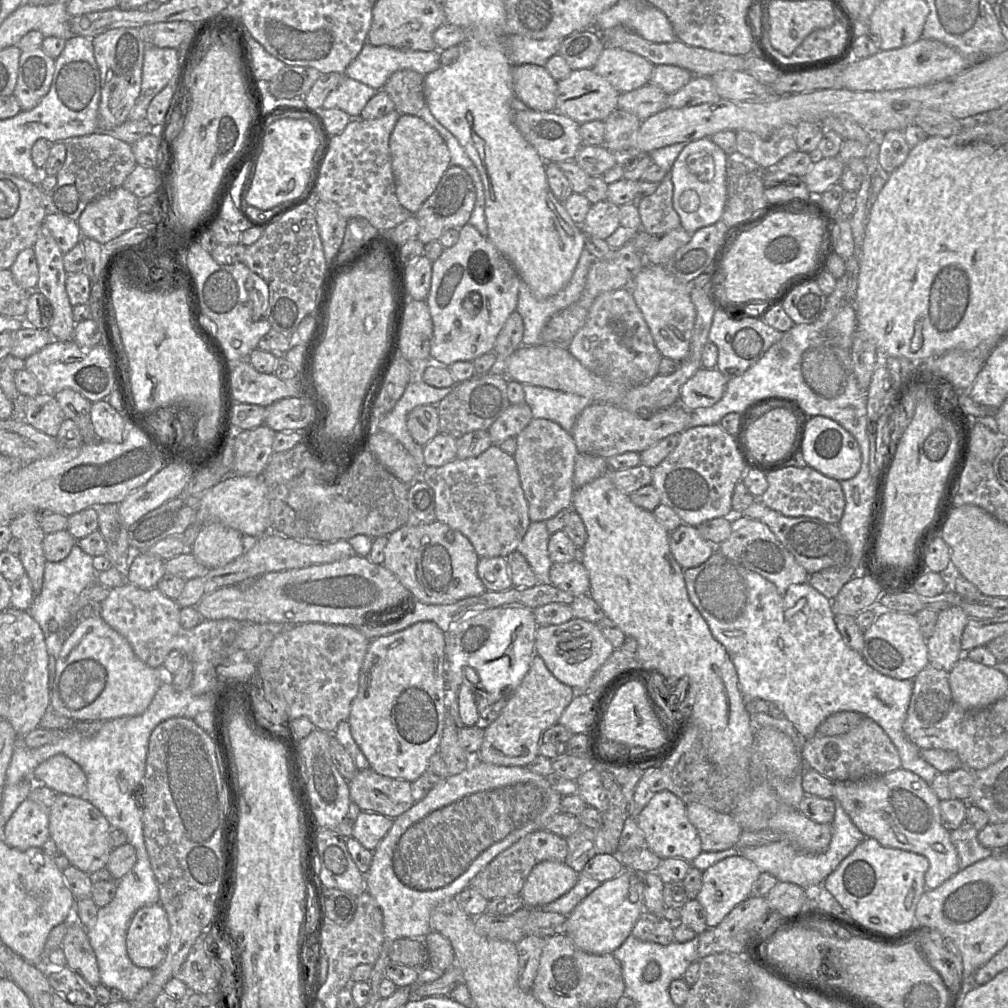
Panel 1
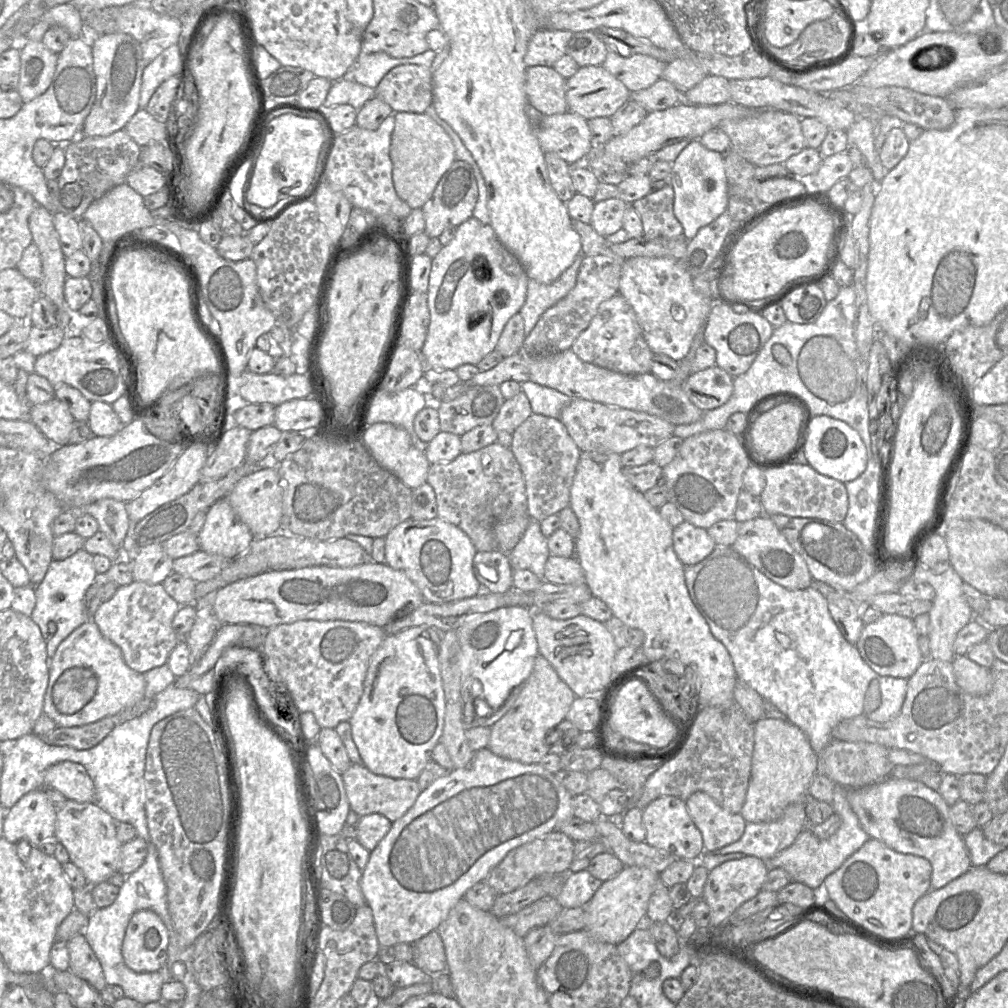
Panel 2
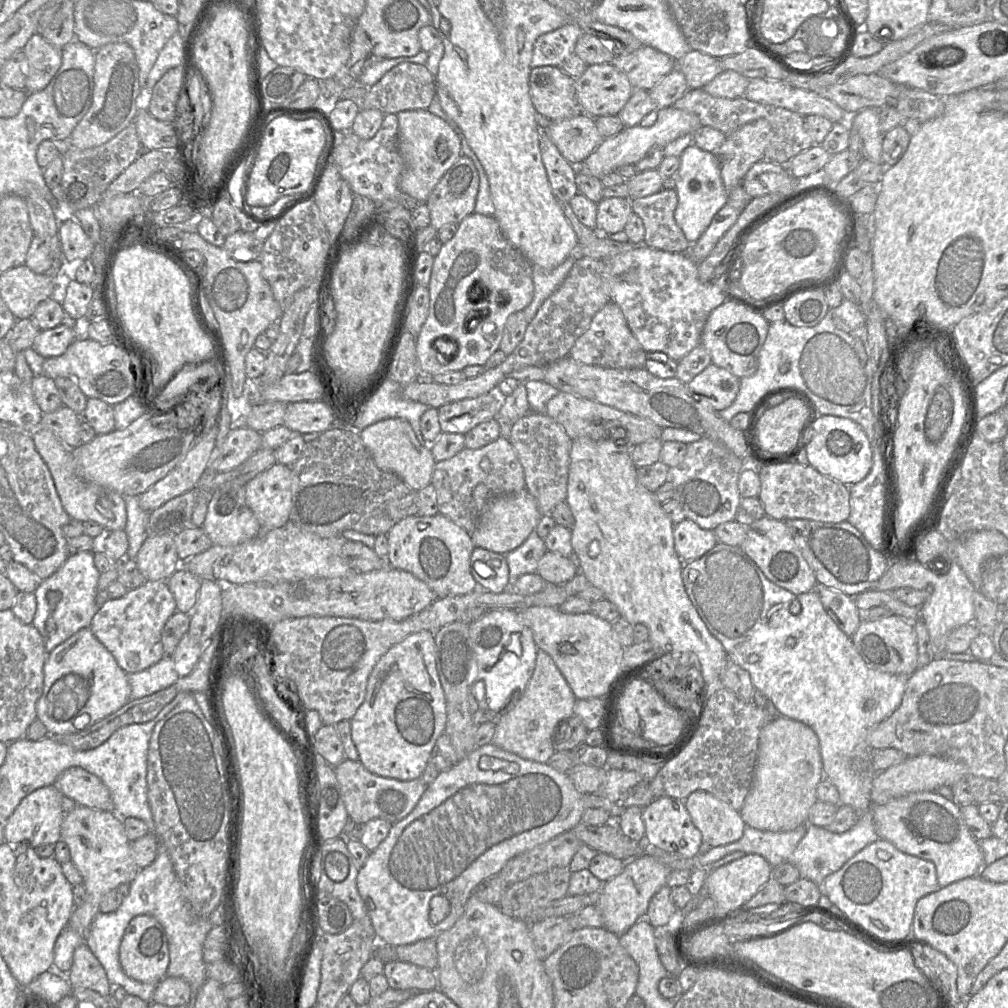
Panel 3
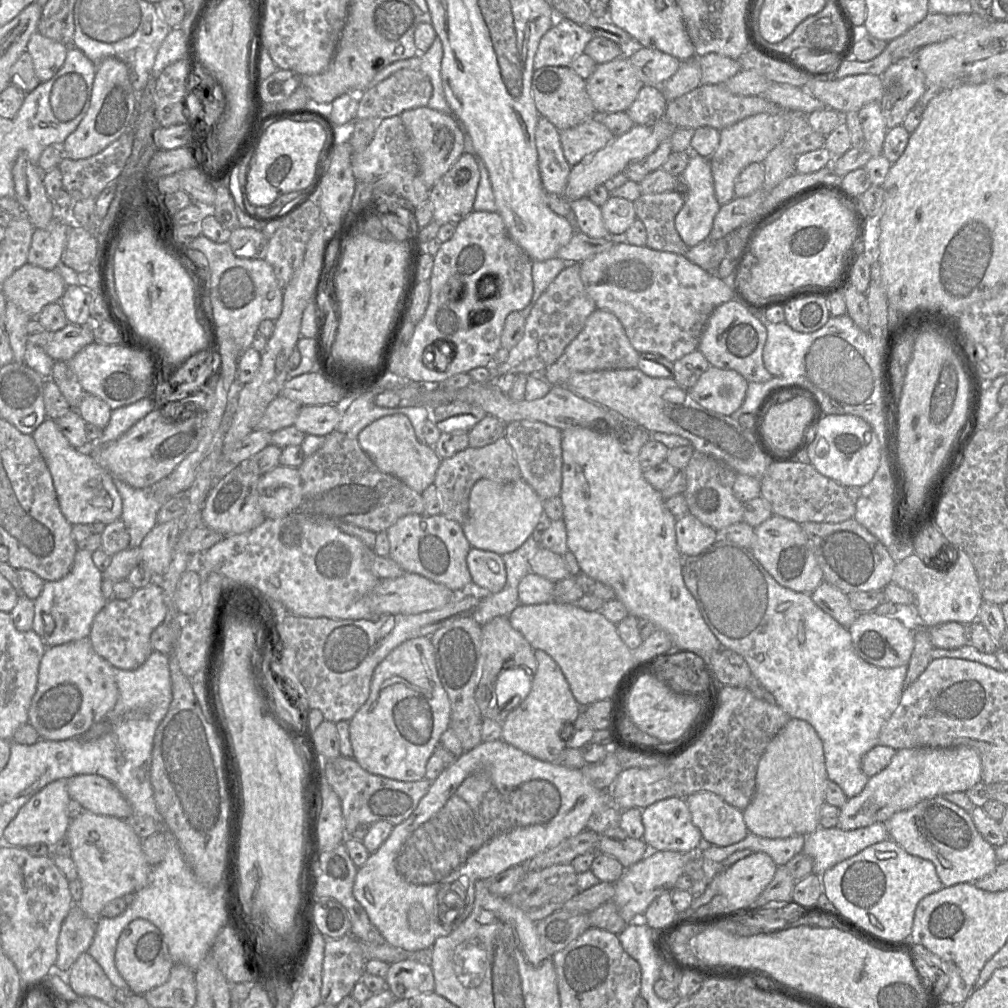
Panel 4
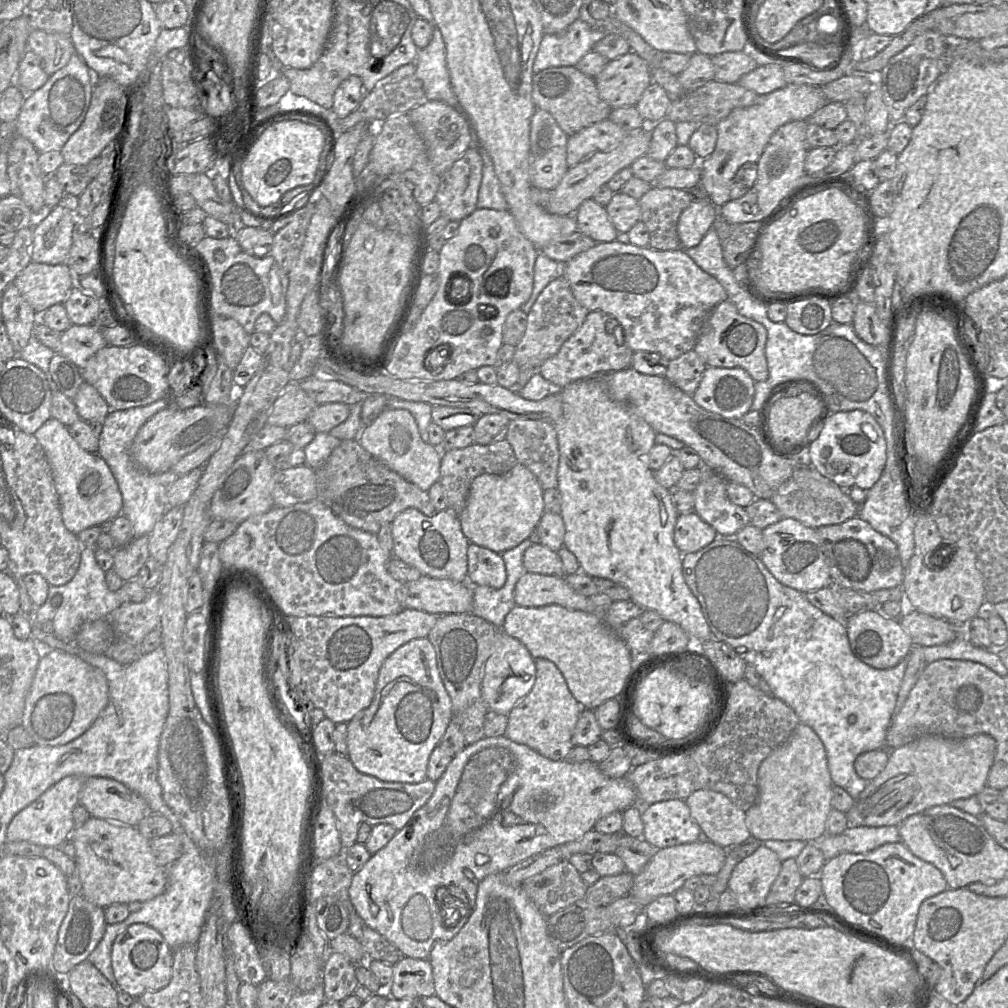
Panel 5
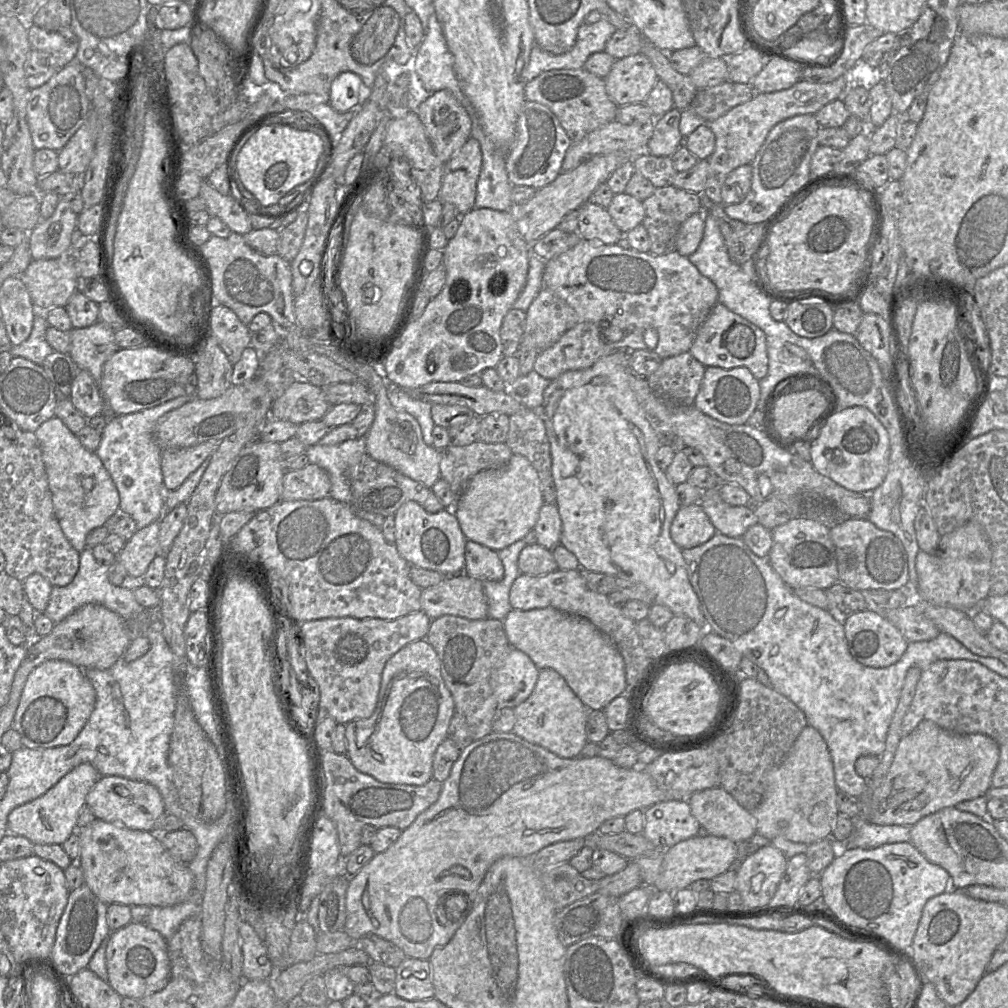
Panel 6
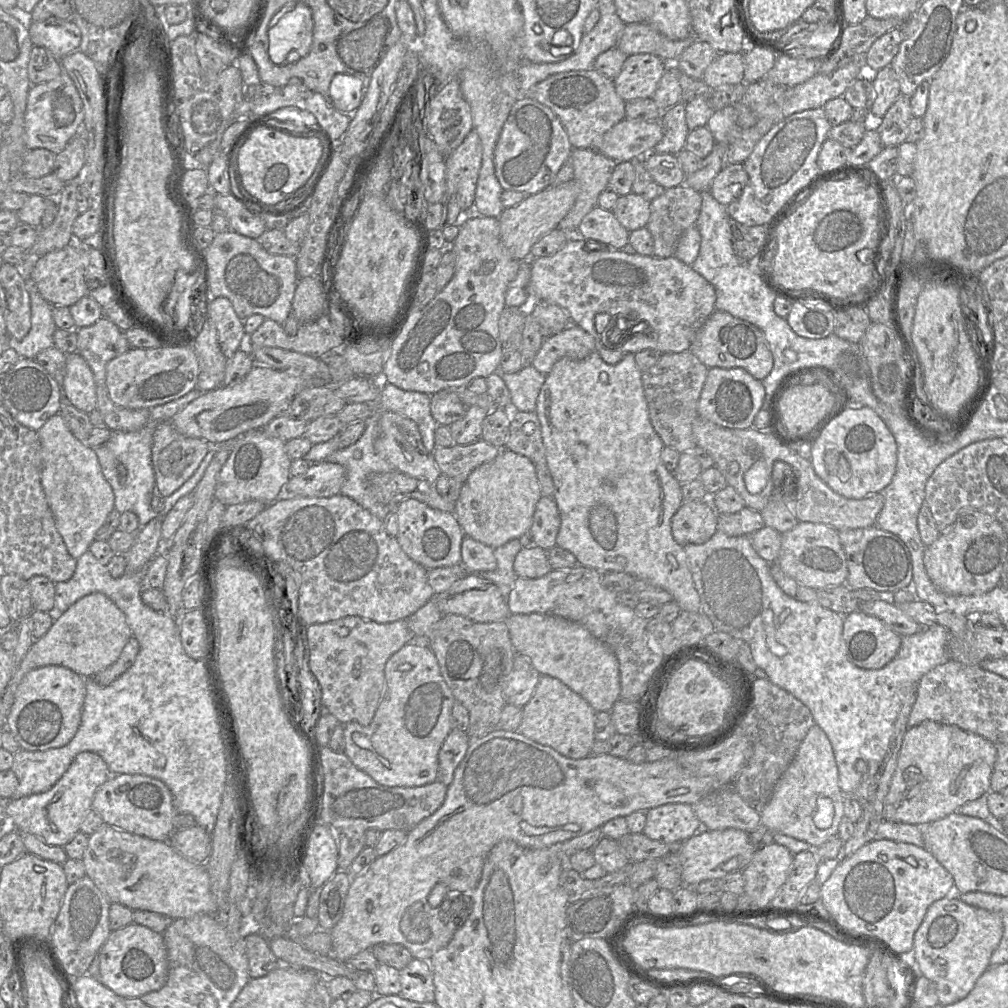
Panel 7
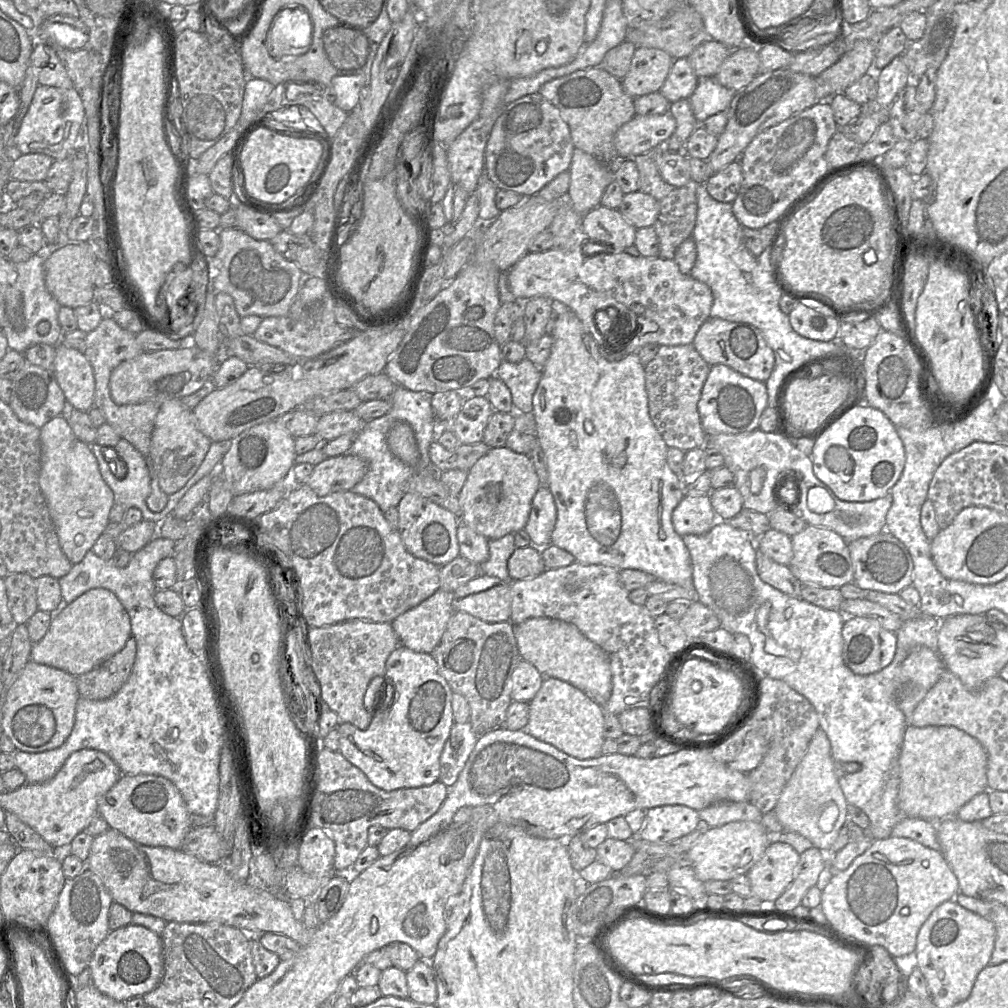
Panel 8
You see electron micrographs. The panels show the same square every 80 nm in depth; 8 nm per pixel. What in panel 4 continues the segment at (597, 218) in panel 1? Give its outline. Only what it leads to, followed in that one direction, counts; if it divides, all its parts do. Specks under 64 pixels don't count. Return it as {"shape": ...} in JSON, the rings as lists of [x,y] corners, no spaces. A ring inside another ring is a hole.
{"shape":[[[609,197],[600,209],[611,235],[625,233],[637,218],[633,202],[621,197]]]}

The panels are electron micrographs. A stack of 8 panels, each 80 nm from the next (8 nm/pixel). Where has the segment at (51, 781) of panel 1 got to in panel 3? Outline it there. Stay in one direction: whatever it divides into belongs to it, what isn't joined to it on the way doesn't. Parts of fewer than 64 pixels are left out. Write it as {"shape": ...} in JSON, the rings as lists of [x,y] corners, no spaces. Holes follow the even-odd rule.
{"shape":[[[81,767],[66,769],[56,779],[54,785],[77,805],[113,811],[113,801],[107,786],[99,777]]]}

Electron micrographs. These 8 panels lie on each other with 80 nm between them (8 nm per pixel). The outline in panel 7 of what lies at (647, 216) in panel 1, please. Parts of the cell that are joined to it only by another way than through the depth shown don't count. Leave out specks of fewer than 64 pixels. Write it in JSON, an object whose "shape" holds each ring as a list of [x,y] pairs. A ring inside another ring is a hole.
{"shape":[[[682,184],[666,188],[664,192],[650,201],[650,217],[646,228],[650,231],[654,241],[653,256],[668,258],[674,255],[677,243],[687,228],[694,225],[701,210],[701,192]]]}

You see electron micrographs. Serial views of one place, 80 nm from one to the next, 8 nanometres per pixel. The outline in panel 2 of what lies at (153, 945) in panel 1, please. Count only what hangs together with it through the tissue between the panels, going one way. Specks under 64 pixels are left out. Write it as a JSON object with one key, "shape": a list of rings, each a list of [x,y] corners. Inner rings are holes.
{"shape":[[[152,910],[133,914],[124,936],[122,955],[125,964],[136,973],[159,971],[168,958],[169,933]]]}

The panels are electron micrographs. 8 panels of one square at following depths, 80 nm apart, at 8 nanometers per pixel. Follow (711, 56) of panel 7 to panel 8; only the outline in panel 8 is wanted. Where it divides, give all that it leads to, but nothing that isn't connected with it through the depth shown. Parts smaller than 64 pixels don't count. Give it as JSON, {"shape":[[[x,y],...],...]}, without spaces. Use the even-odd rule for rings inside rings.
{"shape":[[[712,39],[700,44],[687,59],[700,79],[712,78],[730,52],[727,46]]]}

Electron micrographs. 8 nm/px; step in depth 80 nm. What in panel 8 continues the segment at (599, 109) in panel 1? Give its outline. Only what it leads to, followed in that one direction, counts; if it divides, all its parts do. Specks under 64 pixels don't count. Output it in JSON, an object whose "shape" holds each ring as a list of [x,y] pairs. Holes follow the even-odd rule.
{"shape":[[[636,48],[626,76],[621,80],[623,90],[632,98],[659,92],[675,59],[657,48]]]}

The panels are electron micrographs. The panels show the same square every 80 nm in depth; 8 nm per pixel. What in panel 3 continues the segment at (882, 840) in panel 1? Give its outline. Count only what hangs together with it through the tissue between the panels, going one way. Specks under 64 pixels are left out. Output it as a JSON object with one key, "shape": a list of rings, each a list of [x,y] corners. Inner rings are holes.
{"shape":[[[937,792],[910,793],[883,805],[871,804],[871,813],[879,839],[890,842],[905,854],[934,863],[939,887],[946,887],[959,880],[976,876],[986,866],[977,840],[972,836],[961,816],[960,806]]]}

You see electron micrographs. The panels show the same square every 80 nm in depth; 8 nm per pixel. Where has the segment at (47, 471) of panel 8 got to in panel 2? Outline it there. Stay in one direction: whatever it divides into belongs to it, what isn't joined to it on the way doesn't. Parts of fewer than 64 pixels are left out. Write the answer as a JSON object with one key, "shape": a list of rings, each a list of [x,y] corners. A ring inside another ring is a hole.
{"shape":[[[105,498],[73,511],[77,514],[86,513],[93,516],[98,522],[99,530],[115,547],[121,549],[130,524],[126,503]]]}

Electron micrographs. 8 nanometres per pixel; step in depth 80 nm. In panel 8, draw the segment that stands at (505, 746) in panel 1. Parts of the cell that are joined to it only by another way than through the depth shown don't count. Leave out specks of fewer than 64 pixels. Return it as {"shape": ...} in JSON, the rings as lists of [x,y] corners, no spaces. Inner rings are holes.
{"shape":[[[544,677],[539,691],[529,702],[525,731],[574,758],[592,759],[602,755],[604,716],[602,706],[579,689],[560,679]]]}

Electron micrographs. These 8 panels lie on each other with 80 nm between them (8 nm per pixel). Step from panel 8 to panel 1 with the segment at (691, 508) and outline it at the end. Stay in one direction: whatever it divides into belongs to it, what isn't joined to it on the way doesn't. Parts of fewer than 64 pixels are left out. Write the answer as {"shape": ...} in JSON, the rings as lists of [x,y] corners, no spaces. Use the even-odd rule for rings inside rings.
{"shape":[[[682,523],[670,533],[670,550],[678,564],[684,568],[697,567],[716,551],[716,546],[704,539],[697,527]]]}

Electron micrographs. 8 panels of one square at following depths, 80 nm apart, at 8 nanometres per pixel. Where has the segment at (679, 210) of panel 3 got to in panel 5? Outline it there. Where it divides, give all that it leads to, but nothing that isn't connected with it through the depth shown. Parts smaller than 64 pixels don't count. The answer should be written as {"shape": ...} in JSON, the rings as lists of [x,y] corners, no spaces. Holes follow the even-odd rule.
{"shape":[[[699,188],[691,190],[694,200],[681,213],[677,233],[681,248],[688,249],[697,246],[715,220],[715,205],[702,193]]]}

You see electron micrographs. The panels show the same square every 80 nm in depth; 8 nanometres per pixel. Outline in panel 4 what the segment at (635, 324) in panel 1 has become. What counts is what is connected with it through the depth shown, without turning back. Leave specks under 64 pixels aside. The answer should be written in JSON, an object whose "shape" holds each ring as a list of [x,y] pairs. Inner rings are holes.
{"shape":[[[597,308],[589,315],[581,332],[568,344],[560,358],[544,371],[544,376],[552,386],[565,386],[574,373],[636,368],[639,357],[640,353],[631,345],[619,319],[612,312]]]}

